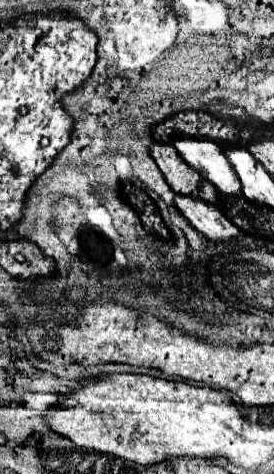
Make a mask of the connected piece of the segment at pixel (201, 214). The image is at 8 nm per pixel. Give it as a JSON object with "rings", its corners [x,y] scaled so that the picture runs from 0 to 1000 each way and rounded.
{"rings":[[[639,409],[631,430],[697,468],[697,477],[734,494],[748,494],[763,506],[807,511],[872,498],[865,477],[843,473],[785,430],[668,409]]]}

